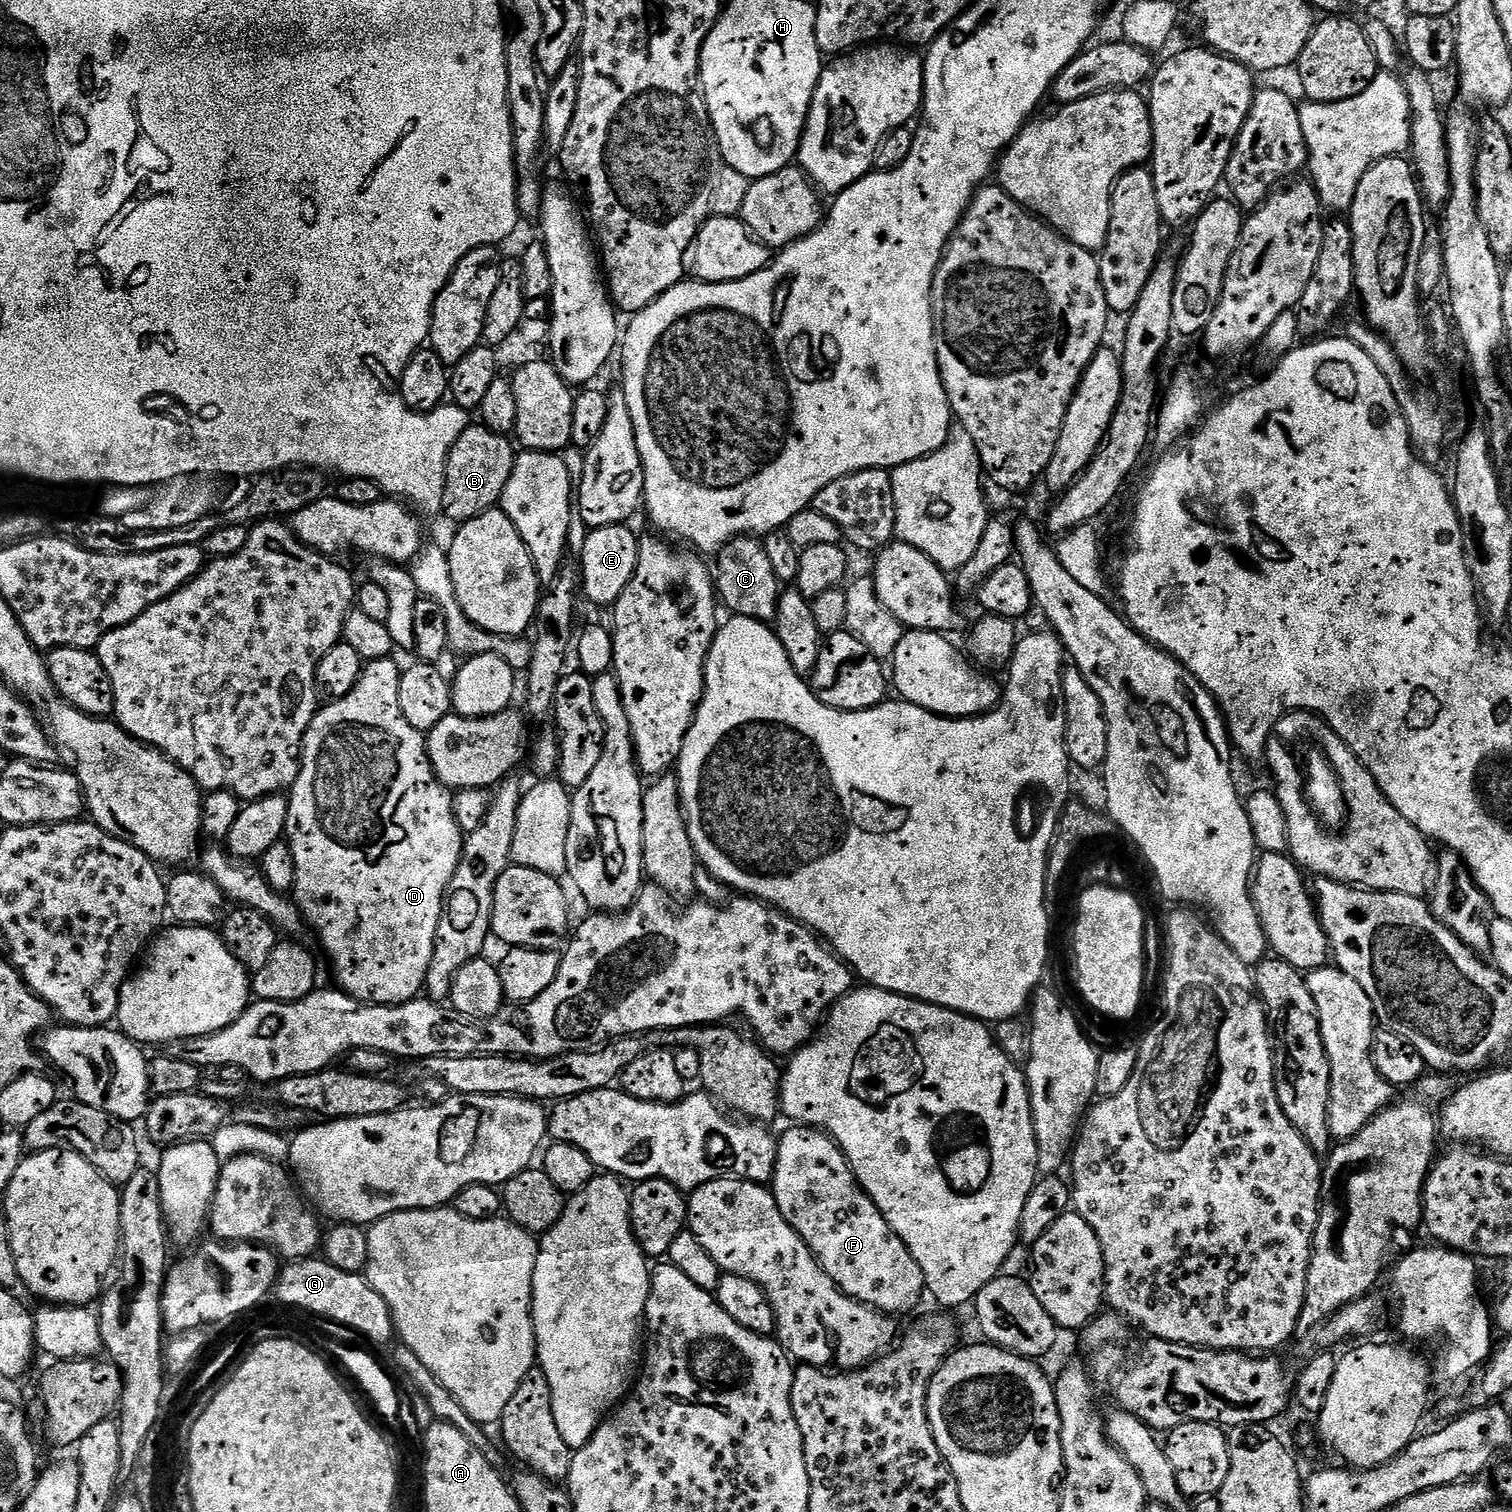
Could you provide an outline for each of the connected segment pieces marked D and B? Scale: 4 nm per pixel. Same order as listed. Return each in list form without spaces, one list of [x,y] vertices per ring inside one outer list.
[[[395,659],[386,660],[370,660],[365,663],[364,672],[358,678],[358,682],[354,686],[354,690],[350,690],[350,694],[346,694],[346,698],[341,700],[333,700],[325,703],[323,707],[317,711],[316,717],[310,722],[308,733],[304,736],[302,751],[300,754],[300,773],[298,778],[291,786],[290,795],[288,796],[288,822],[286,825],[286,839],[290,850],[294,854],[294,870],[296,871],[296,887],[294,889],[294,903],[300,909],[300,915],[310,927],[316,931],[316,936],[320,939],[320,944],[324,947],[324,952],[328,955],[328,960],[332,963],[332,972],[336,975],[337,984],[341,991],[361,1000],[364,1004],[405,1004],[408,1000],[417,999],[421,995],[424,988],[424,979],[428,973],[430,966],[430,958],[434,954],[434,942],[436,941],[436,931],[438,930],[438,922],[440,915],[444,912],[444,902],[448,894],[448,887],[454,878],[454,870],[458,870],[458,862],[462,858],[462,850],[464,849],[465,833],[461,832],[458,822],[454,818],[454,810],[452,809],[453,793],[441,784],[440,779],[434,774],[432,763],[428,757],[428,745],[426,743],[425,733],[414,730],[414,726],[410,726],[410,722],[406,722],[406,717],[402,715],[402,706],[398,706],[398,686],[400,685],[401,665],[395,664]]]
[[[473,423],[454,442],[448,455],[446,466],[446,482],[442,494],[442,512],[446,517],[463,522],[478,518],[478,514],[488,512],[497,507],[502,498],[502,490],[506,490],[506,482],[510,482],[510,474],[514,470],[518,452],[513,441],[507,435],[492,432],[483,423]]]

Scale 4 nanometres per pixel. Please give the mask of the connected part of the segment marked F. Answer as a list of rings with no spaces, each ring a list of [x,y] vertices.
[[[807,1126],[789,1127],[789,1132],[779,1137],[776,1145],[776,1169],[770,1181],[770,1191],[776,1200],[778,1210],[782,1210],[782,1218],[786,1218],[786,1222],[790,1222],[790,1226],[802,1238],[802,1242],[806,1242],[806,1246],[816,1256],[816,1261],[822,1266],[822,1270],[826,1270],[826,1274],[830,1274],[830,1278],[836,1283],[851,1300],[857,1300],[859,1304],[865,1304],[868,1308],[874,1308],[877,1312],[892,1314],[891,1312],[908,1312],[911,1308],[916,1308],[920,1304],[920,1299],[926,1296],[926,1285],[924,1283],[924,1275],[922,1274],[922,1266],[918,1266],[918,1262],[914,1262],[914,1254],[910,1254],[910,1250],[906,1250],[906,1242],[902,1242],[902,1238],[898,1238],[891,1230],[886,1222],[886,1218],[882,1218],[882,1214],[878,1210],[878,1206],[874,1206],[874,1202],[860,1188],[859,1182],[856,1181],[856,1175],[852,1173],[852,1167],[848,1165],[848,1160],[844,1157],[844,1152],[837,1146],[832,1137],[827,1132],[818,1128],[809,1128]]]

